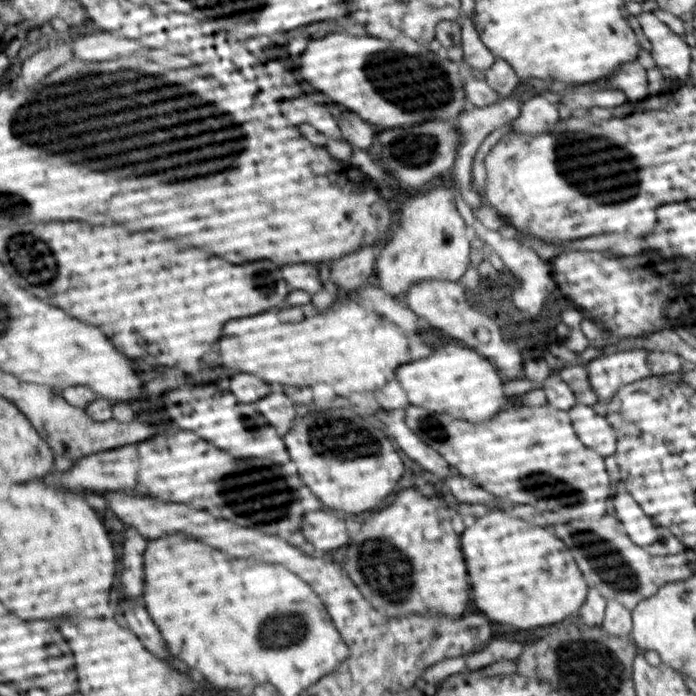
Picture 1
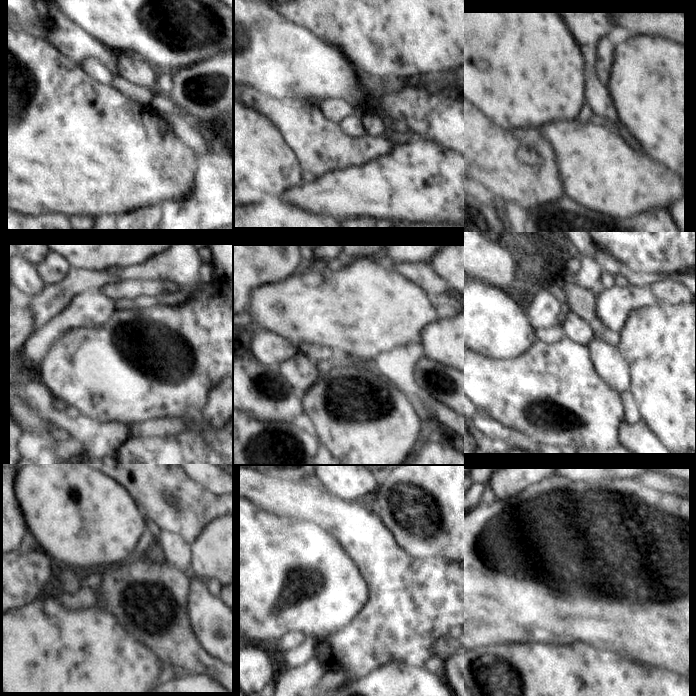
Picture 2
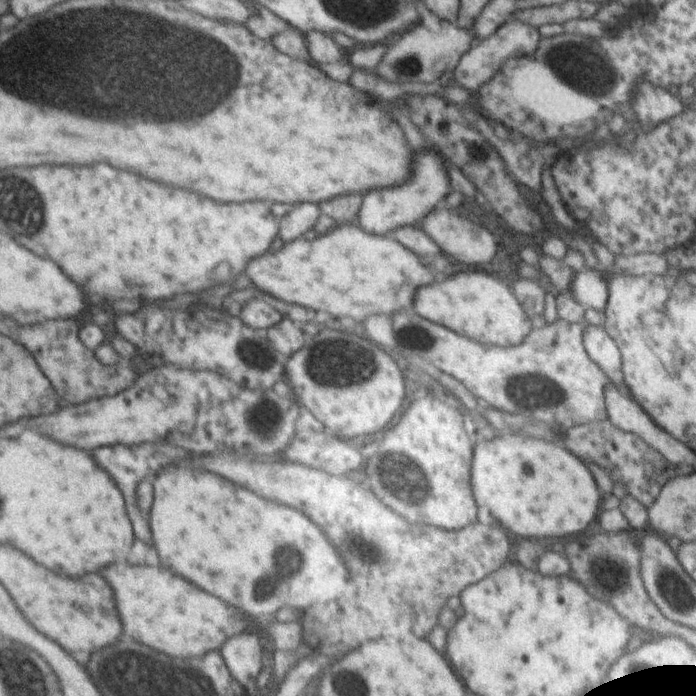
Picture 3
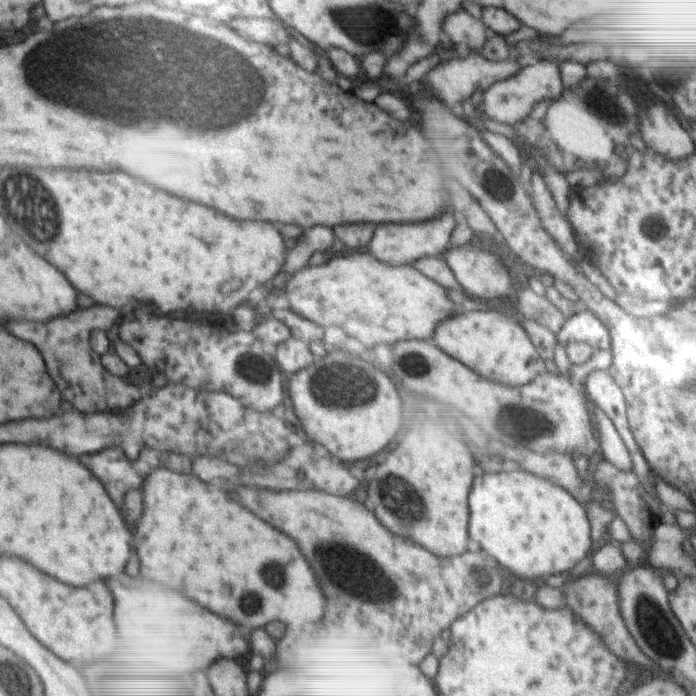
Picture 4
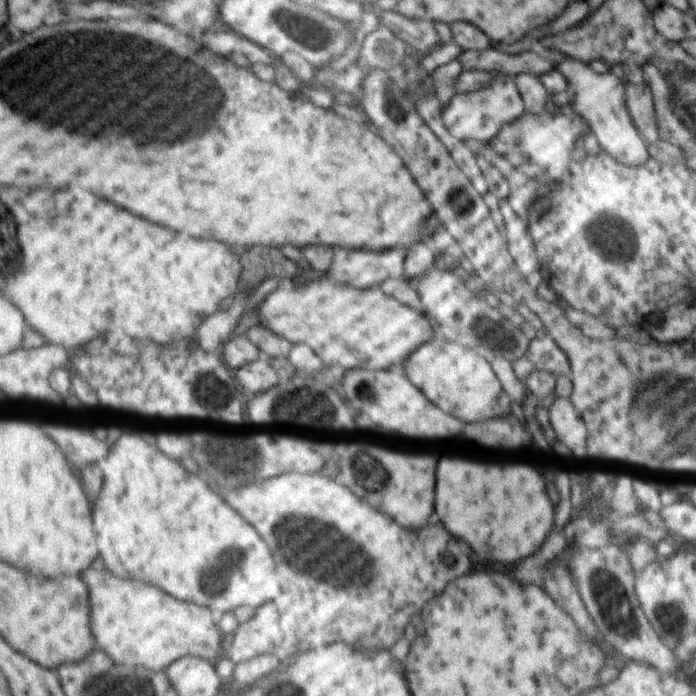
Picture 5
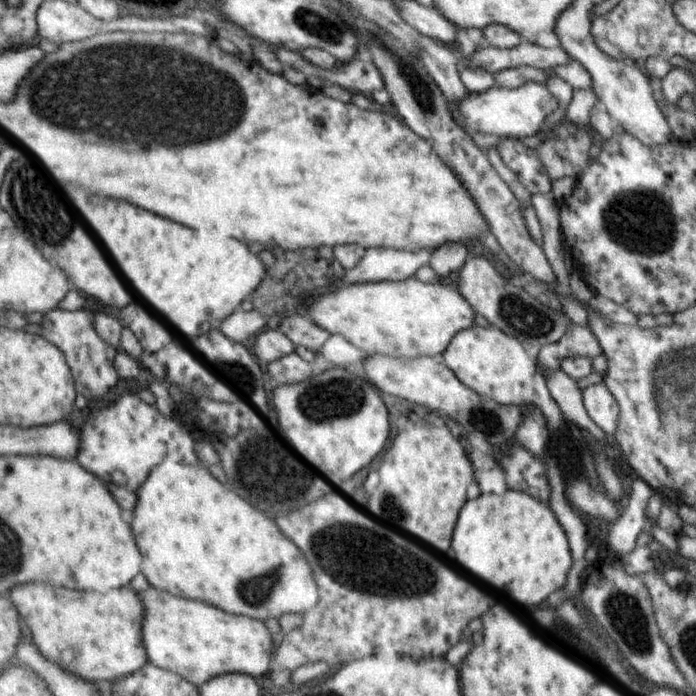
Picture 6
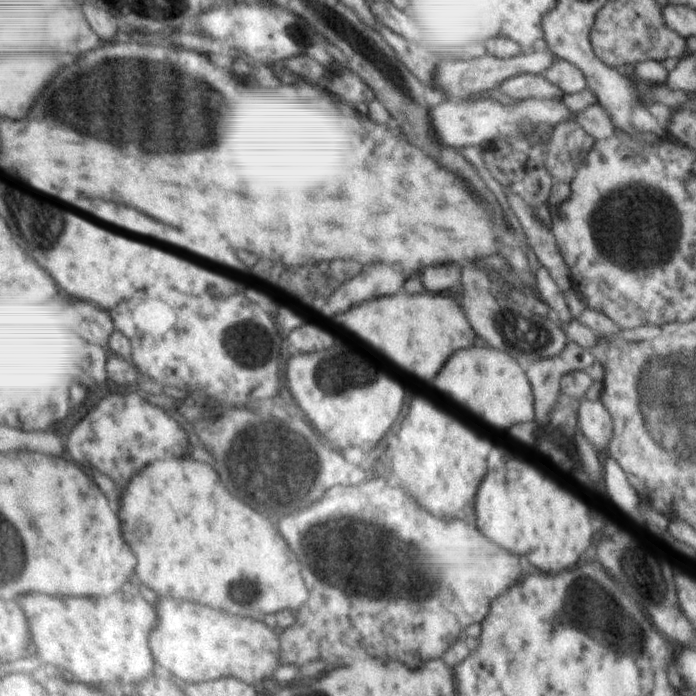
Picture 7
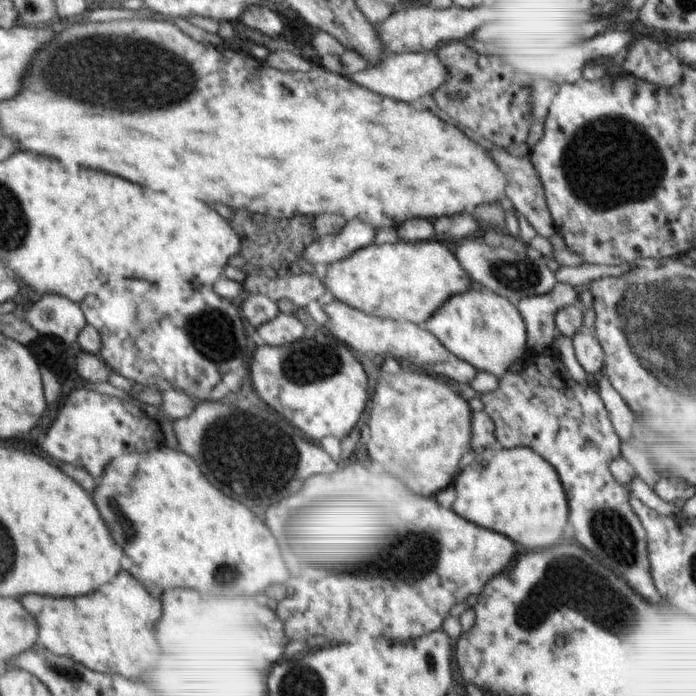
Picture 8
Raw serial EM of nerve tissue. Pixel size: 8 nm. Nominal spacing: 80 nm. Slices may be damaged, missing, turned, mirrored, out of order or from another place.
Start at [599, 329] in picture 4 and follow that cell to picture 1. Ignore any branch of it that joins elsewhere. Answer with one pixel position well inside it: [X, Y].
[608, 373]

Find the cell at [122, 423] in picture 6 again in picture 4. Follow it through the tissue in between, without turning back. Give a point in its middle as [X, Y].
[119, 475]

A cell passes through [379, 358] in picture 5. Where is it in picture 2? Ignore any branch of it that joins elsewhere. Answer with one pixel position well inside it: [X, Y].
[368, 306]

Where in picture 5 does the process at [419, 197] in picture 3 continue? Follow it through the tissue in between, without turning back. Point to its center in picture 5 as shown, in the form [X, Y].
[357, 269]

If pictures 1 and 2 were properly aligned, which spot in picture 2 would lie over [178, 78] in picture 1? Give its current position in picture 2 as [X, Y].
[646, 496]

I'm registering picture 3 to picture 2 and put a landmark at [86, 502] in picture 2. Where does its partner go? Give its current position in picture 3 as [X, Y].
[544, 472]

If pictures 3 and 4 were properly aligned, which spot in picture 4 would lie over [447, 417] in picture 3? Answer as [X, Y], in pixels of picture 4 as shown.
[450, 445]

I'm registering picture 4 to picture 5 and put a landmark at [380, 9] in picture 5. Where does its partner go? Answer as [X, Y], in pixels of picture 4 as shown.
[416, 2]

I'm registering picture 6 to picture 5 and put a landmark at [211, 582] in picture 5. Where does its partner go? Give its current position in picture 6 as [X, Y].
[257, 594]

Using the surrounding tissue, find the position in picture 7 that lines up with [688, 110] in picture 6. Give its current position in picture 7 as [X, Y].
[687, 114]

